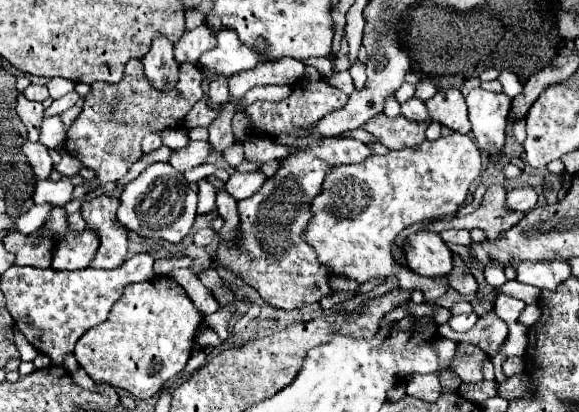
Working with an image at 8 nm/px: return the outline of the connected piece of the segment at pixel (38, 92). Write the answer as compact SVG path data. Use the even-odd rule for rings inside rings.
M29 84L29 86L23 90L23 94L25 94L27 100L37 100L37 102L43 102L45 98L49 98L47 86L35 86L35 84Z

